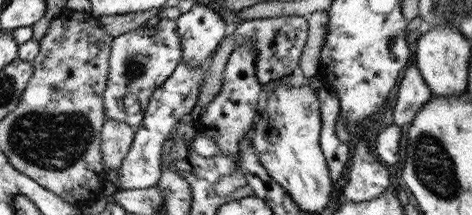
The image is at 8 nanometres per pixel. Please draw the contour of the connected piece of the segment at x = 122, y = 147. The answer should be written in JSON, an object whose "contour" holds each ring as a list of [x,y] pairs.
{"contour":[[[109,119],[102,129],[103,166],[107,170],[117,170],[128,156],[131,144],[134,142],[134,129],[125,122]]]}

